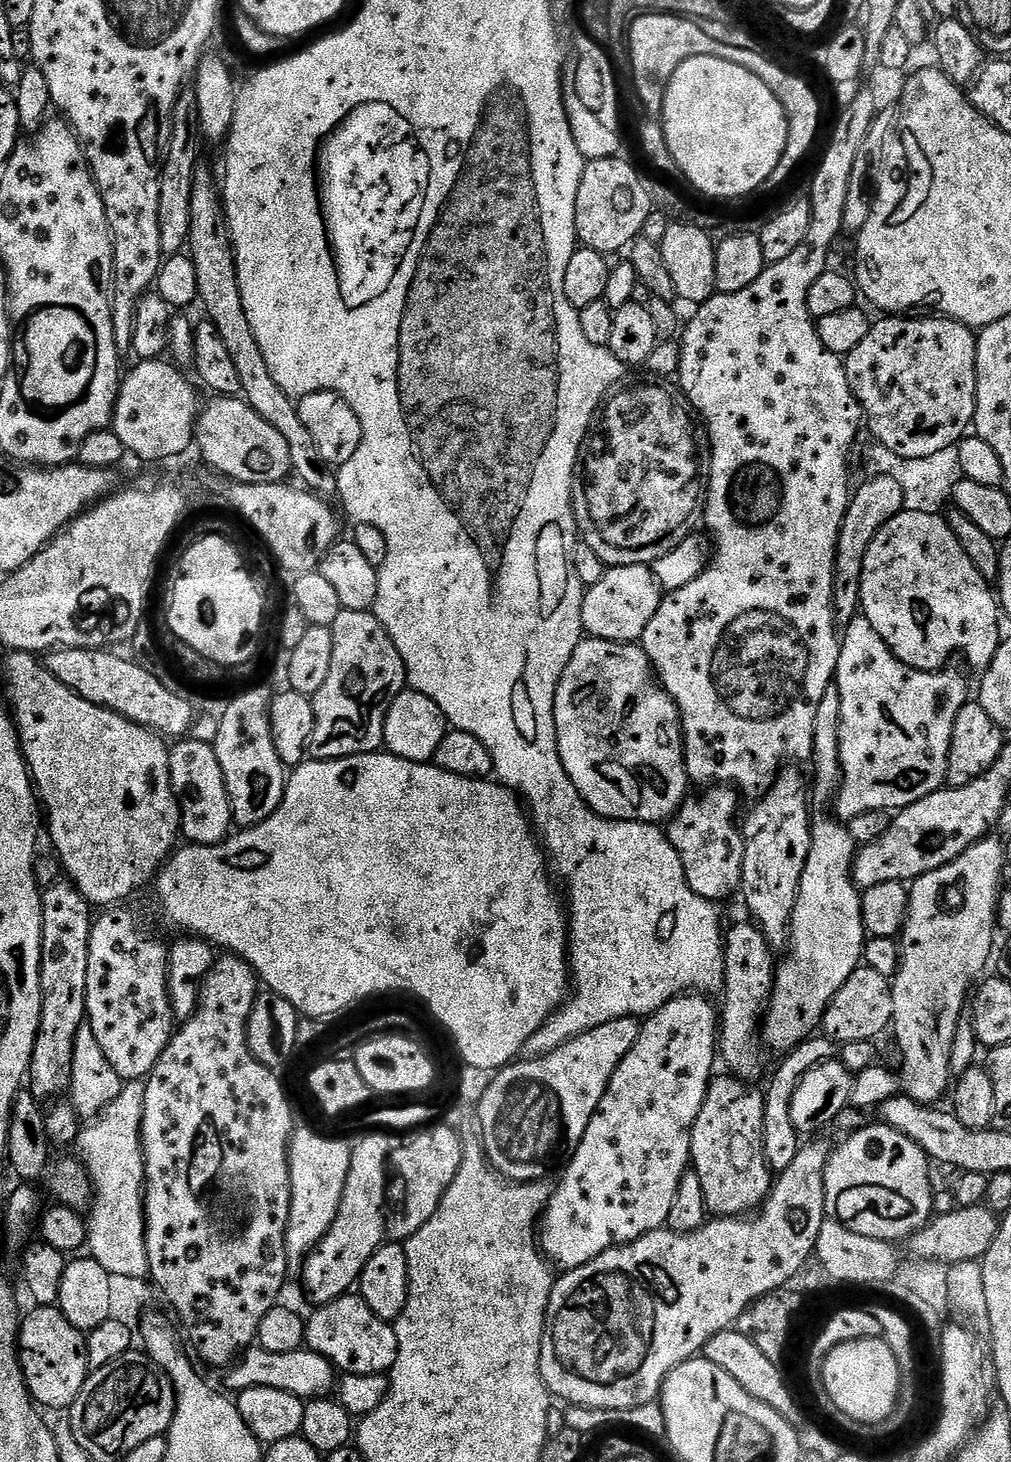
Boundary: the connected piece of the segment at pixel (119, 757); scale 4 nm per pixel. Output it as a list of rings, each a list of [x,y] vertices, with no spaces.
[[[9,651],[7,653],[8,657],[4,660],[4,684],[8,687],[8,696],[12,699],[12,704],[10,703],[10,715],[16,722],[16,733],[20,735],[20,749],[24,751],[24,761],[28,763],[28,770],[32,777],[32,783],[38,793],[39,799],[42,801],[43,811],[46,813],[46,832],[52,835],[52,844],[56,849],[54,849],[55,855],[58,857],[61,865],[62,872],[67,879],[72,881],[72,885],[76,887],[84,897],[88,899],[88,903],[93,906],[99,906],[99,904],[104,904],[100,906],[116,906],[124,900],[127,896],[132,896],[136,891],[139,890],[143,884],[151,885],[153,883],[154,877],[159,873],[160,869],[164,867],[164,861],[172,855],[174,849],[177,847],[178,841],[181,839],[182,833],[180,830],[180,801],[178,799],[178,793],[170,786],[170,758],[168,757],[169,745],[166,743],[165,737],[156,735],[148,728],[143,728],[138,726],[134,722],[130,722],[125,716],[119,716],[118,713],[112,712],[109,708],[103,708],[98,706],[94,702],[86,702],[86,698],[82,698],[78,694],[74,694],[74,690],[70,690],[62,682],[58,682],[58,678],[54,678],[54,674],[50,669],[48,669],[43,663],[40,664],[35,655],[31,652],[14,652]]]

